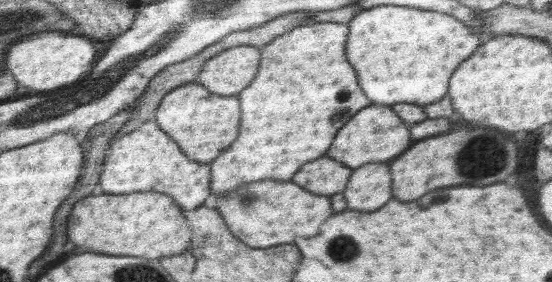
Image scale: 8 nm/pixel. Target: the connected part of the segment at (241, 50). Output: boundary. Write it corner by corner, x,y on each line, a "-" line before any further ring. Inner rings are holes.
236,46
210,58
195,82
214,95
238,95
256,78
261,62
261,49
254,46

